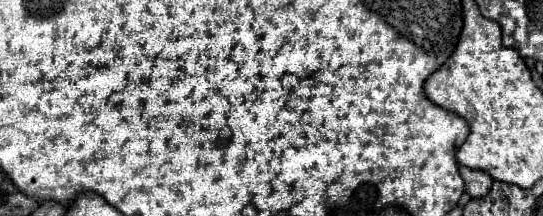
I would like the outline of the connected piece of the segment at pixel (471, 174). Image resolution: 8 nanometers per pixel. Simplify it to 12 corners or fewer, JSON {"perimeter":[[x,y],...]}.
{"perimeter":[[463,167],[465,191],[471,197],[485,197],[493,179],[485,171]]}

